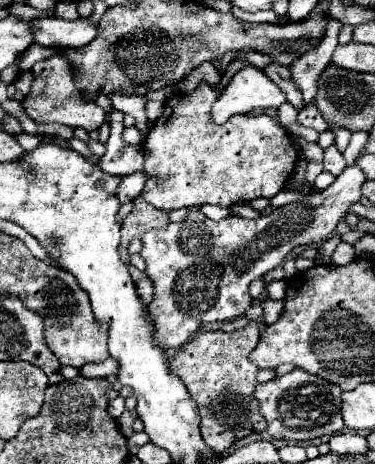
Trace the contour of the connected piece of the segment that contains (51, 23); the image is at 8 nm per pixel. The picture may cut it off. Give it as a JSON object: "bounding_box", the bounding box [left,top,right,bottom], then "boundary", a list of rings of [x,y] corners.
{"bounding_box":[29,16,97,48],"boundary":[[[55,16],[33,18],[29,26],[33,26],[33,42],[41,46],[77,48],[89,44],[97,36],[97,28],[87,18],[79,18],[75,22],[67,22]]]}

